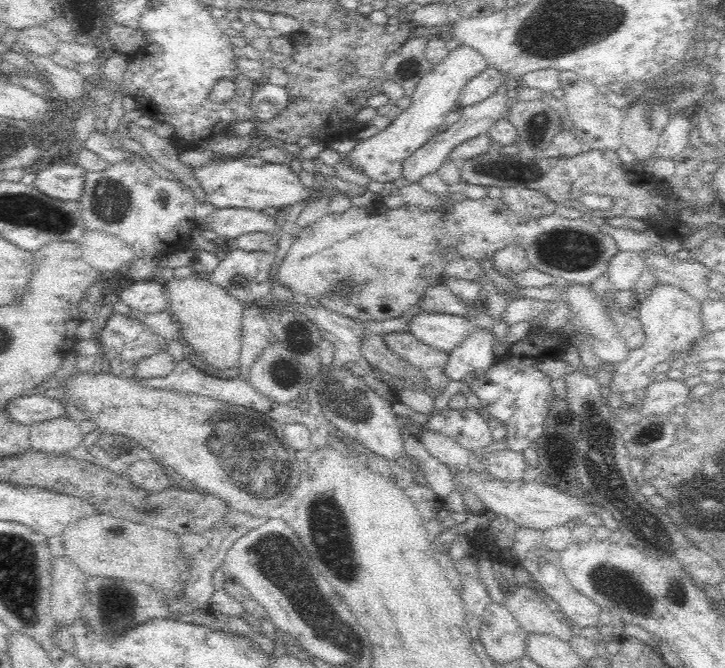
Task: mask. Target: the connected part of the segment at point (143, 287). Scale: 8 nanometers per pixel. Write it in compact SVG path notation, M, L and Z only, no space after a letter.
M144 280L124 289L117 298L142 314L160 314L167 311L167 296L162 281Z

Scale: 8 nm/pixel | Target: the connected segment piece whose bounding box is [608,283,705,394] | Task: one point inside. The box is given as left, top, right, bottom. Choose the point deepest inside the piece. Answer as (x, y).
(671, 319)

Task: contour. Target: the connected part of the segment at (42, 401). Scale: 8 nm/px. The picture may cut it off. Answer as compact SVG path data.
M34 392L26 397L18 397L8 406L8 414L15 422L28 428L42 424L42 422L58 420L58 418L72 420L60 400L49 398L41 392Z

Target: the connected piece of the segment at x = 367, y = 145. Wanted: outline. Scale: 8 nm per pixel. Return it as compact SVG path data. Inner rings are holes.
M458 43L458 46L445 56L443 62L434 65L432 71L418 82L414 94L411 96L410 107L397 113L391 124L376 136L364 141L357 140L354 150L346 157L358 170L370 176L371 180L399 183L402 178L404 161L433 136L440 133L438 128L445 124L446 116L459 108L458 96L462 92L462 88L472 78L480 76L488 68L490 67L488 67L486 59L478 50L472 46Z

